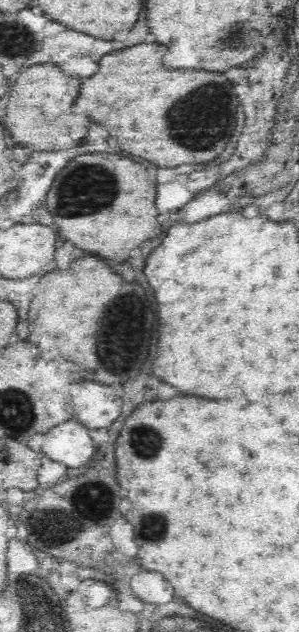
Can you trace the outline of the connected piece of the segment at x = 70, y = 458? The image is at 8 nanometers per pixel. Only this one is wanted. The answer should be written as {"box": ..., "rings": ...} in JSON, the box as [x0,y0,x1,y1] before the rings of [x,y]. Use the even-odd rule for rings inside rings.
{"box":[41,419,96,469],"rings":[[[77,419],[76,421],[66,421],[66,423],[50,429],[44,437],[46,437],[46,441],[44,441],[41,451],[52,461],[78,469],[94,457],[96,449],[94,449],[95,445],[90,437],[89,429],[80,425]]]}

